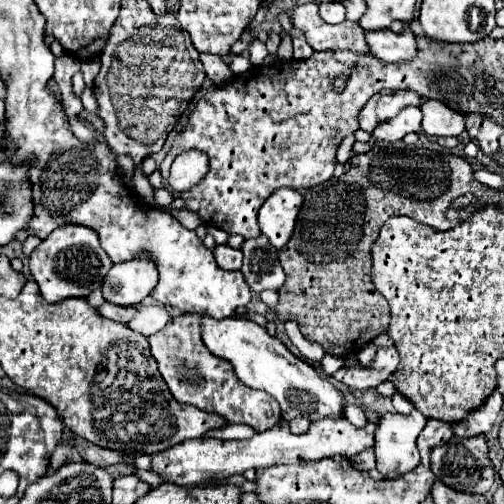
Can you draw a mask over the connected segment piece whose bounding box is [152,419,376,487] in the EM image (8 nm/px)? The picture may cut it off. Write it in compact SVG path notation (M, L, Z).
M326 419L314 421L310 429L302 435L290 433L286 421L276 423L272 429L264 433L256 433L250 439L240 441L220 441L220 439L190 439L182 441L166 451L152 455L152 471L162 475L166 481L172 481L182 487L192 487L206 479L226 479L236 473L244 473L248 469L262 469L272 465L284 463L298 463L298 461L320 461L326 457L342 455L354 457L360 451L374 447L374 423L366 423L362 429L354 427L346 419Z

